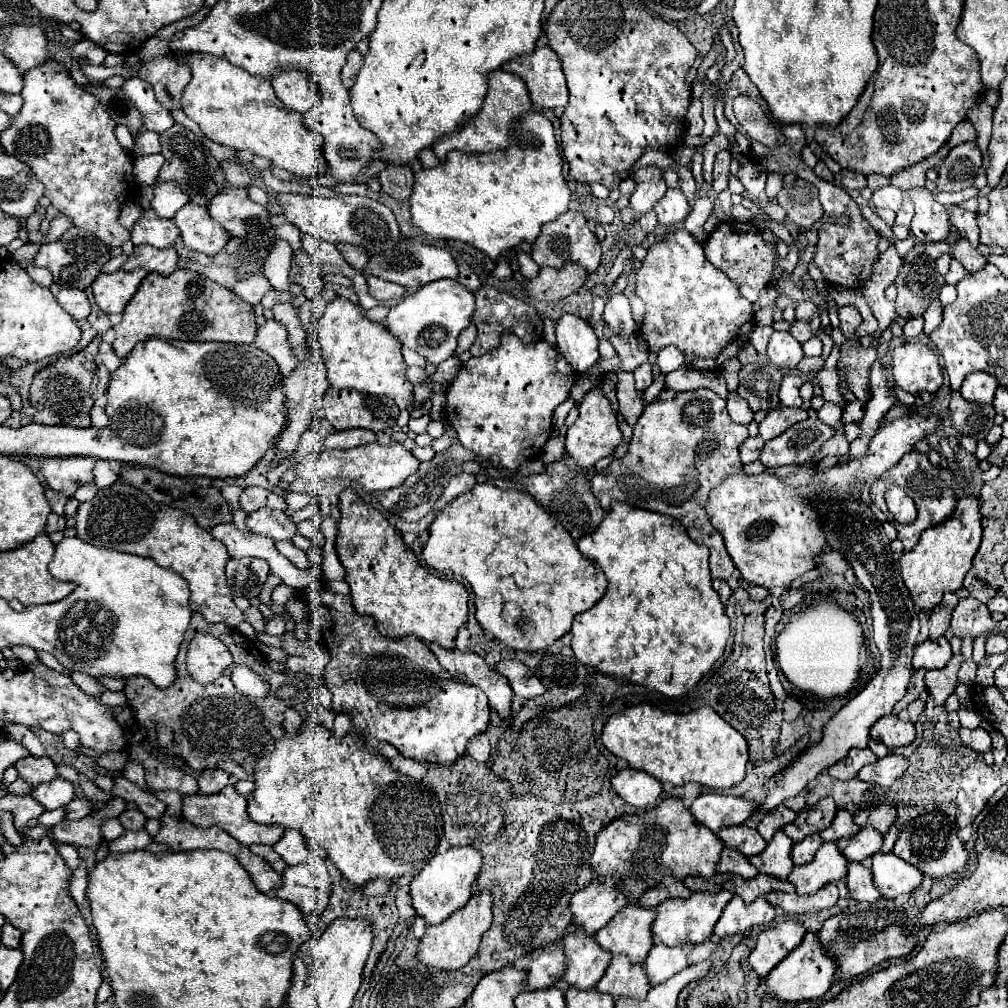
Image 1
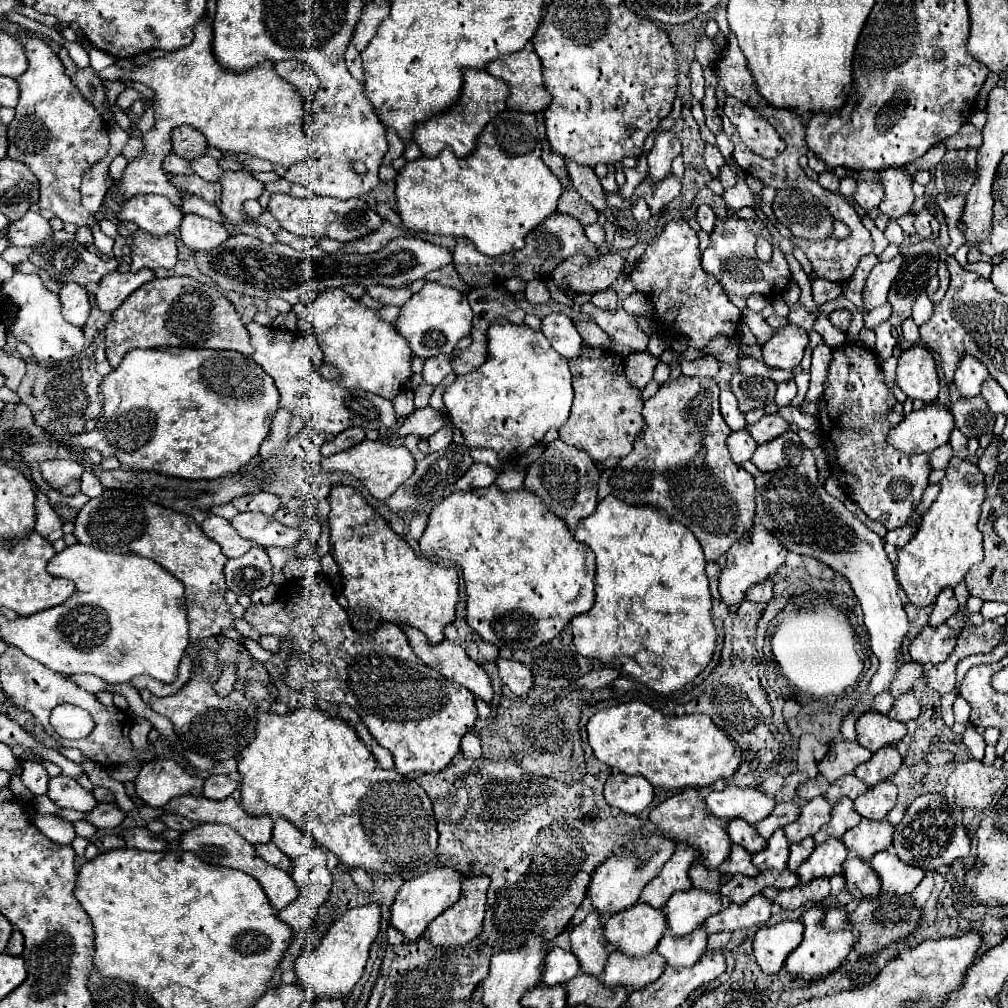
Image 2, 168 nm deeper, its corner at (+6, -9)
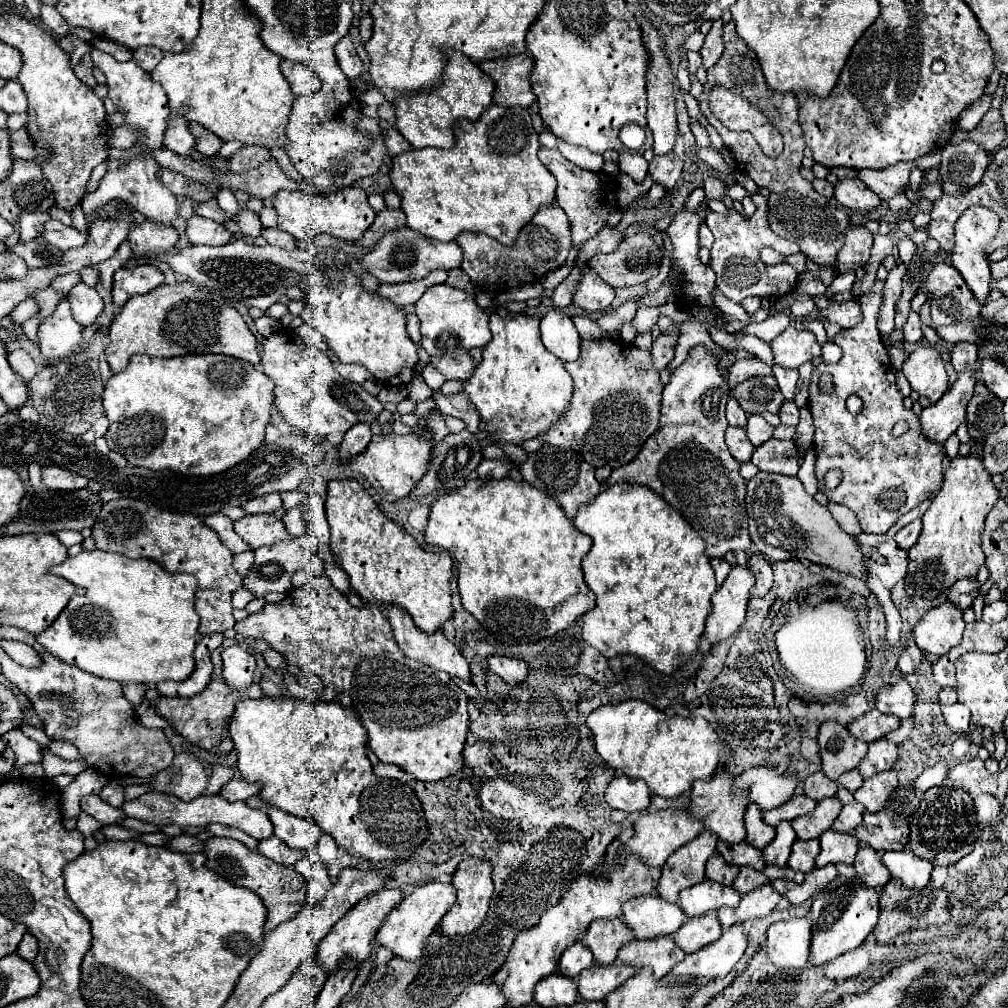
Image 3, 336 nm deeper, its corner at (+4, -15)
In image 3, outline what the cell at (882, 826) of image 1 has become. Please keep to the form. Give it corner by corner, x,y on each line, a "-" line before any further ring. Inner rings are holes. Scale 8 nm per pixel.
888,770
880,772
880,776
872,776
872,780
866,780
862,788
854,794
854,798
862,802
868,812
880,812
890,804
896,788
898,788
896,770

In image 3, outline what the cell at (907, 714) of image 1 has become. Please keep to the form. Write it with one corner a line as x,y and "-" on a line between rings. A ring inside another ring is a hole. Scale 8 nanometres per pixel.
898,680
896,684
884,686
876,698
876,708
884,714
894,714
900,720
912,716
912,708
916,702
916,694
912,692
906,680

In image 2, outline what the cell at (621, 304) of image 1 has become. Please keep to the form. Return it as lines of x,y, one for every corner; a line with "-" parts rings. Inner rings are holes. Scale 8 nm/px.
610,288
598,290
598,292
592,294
590,302
598,308
604,308
604,310
616,310
616,292
610,290

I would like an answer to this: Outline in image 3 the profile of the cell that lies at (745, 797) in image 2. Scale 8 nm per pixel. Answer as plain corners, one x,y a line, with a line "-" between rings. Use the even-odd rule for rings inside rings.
750,768
736,778
736,786
748,790
750,804
756,804
762,812
770,812
790,800
798,782
794,776
780,776
772,768

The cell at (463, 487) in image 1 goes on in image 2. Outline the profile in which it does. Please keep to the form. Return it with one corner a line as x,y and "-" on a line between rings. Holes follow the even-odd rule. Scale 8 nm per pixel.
474,462
474,466
470,466
470,470
458,478
458,482
454,484
456,490
472,490
472,488
486,488
490,484
494,484
498,472
482,462

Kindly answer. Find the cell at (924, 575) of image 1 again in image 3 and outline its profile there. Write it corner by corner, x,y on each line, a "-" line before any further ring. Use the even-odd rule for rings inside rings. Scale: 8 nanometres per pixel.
976,456
954,458
944,472
940,492
934,496
930,508
922,516
924,528
918,542
908,550
908,578
906,592
916,598
938,598
960,578
976,578
984,564
984,552
980,548
980,536
984,518
998,500
998,488
992,484
992,476
-
926,572
922,582
916,582
916,574

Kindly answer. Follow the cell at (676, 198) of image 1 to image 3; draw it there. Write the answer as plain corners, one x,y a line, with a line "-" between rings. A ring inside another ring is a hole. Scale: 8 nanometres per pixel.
670,152
668,156
654,156
650,162
650,176
654,182
662,184
666,188
666,192
670,192
682,172
682,162
676,158
674,152

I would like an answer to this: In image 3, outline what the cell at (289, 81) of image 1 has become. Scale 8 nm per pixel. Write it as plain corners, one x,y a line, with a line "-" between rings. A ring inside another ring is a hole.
282,60
280,64
282,74
286,76
286,80
290,82
290,88
296,96
306,96
306,94
314,94
320,90
320,78
316,76
316,72
300,62
292,62
292,60

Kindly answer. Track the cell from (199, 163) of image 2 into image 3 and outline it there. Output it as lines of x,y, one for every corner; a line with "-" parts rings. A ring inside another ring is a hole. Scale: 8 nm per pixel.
176,120
176,124
170,124
164,134
164,146
172,150
178,156
190,158
194,150
194,138
188,132
188,124
184,120

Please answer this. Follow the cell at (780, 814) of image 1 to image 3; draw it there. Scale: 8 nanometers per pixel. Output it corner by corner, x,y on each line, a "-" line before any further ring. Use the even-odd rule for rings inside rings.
794,794
786,804
782,804
780,808
776,808
776,810
772,810
772,812
768,812
768,816
764,816
764,822
766,822
768,826
776,828
782,820
792,822
794,818
812,812
814,806
816,806
816,802
814,802
814,800
808,800
808,796
804,796
804,794

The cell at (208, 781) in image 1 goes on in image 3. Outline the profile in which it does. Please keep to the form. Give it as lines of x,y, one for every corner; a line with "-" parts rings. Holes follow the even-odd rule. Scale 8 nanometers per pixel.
230,780
222,790
220,790
220,796
226,798
228,802
236,802
236,800
246,800
250,796
256,796
260,790
260,786
256,784
248,784
246,780

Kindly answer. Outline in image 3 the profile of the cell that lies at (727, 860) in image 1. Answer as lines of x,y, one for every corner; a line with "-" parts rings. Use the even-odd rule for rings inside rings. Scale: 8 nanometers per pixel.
742,842
736,848
728,848
728,844
718,844
718,852
724,856
726,864
734,866
750,866
754,870
764,870
764,860
762,852
758,848
752,848
750,844

